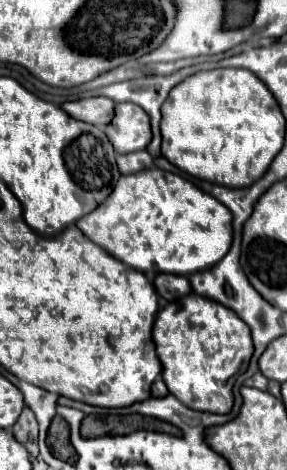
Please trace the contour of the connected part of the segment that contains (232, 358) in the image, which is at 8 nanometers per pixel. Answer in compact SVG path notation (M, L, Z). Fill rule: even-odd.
M189 293L187 297L179 297L179 301L167 303L157 313L153 343L163 365L163 381L181 403L195 411L229 413L235 373L253 353L251 333L235 311L207 297Z

